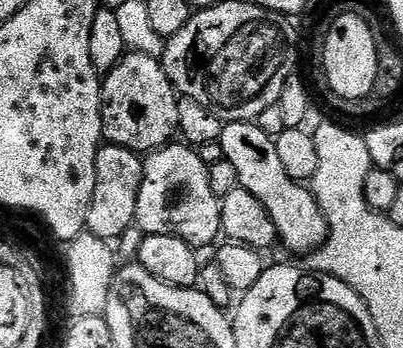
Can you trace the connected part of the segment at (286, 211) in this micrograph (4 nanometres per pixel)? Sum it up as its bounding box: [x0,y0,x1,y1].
[219,120,328,256]

